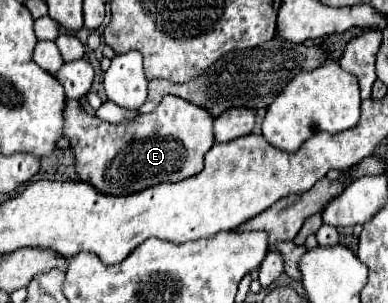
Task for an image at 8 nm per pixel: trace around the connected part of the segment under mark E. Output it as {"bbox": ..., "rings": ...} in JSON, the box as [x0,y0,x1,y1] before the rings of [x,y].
{"bbox":[63,96,215,194],"rings":[[[165,96],[161,104],[137,120],[109,124],[79,108],[79,100],[67,100],[63,134],[71,142],[77,174],[103,194],[133,194],[161,182],[179,182],[203,170],[203,156],[215,144],[215,116],[197,104],[177,96]]]}

